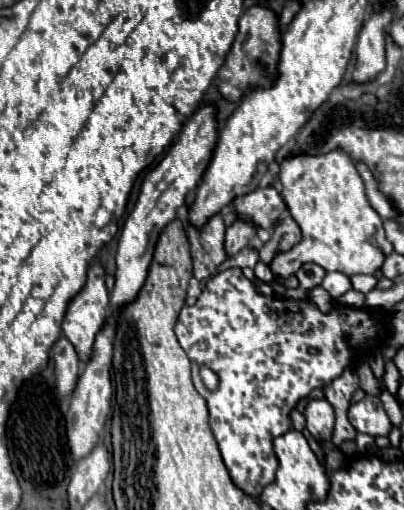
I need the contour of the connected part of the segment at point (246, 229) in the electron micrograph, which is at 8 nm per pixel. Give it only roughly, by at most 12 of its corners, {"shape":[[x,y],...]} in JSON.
{"shape":[[236,219],[226,229],[224,251],[234,257],[256,235],[256,227]]}

